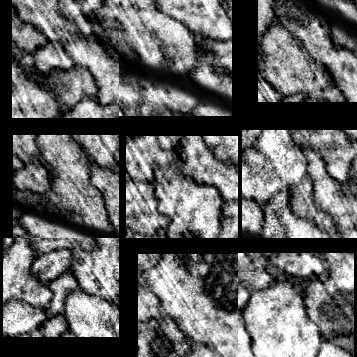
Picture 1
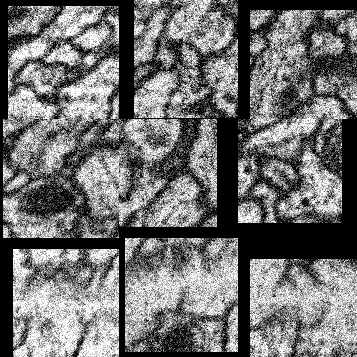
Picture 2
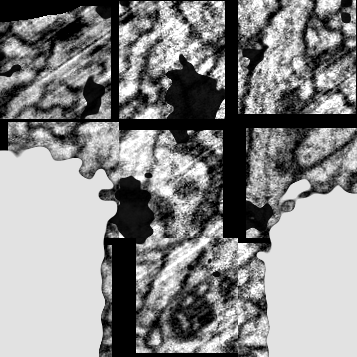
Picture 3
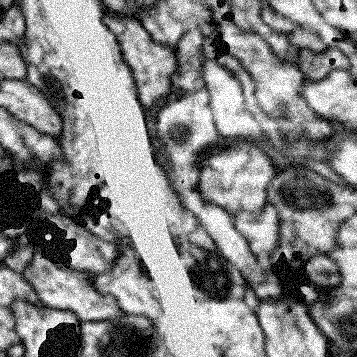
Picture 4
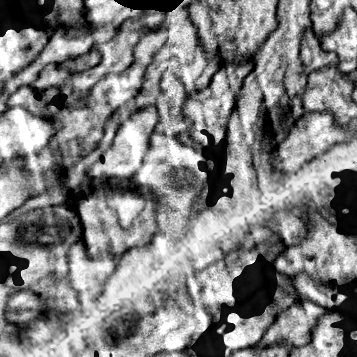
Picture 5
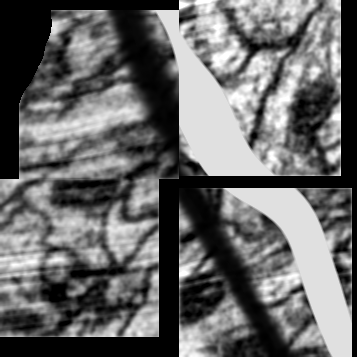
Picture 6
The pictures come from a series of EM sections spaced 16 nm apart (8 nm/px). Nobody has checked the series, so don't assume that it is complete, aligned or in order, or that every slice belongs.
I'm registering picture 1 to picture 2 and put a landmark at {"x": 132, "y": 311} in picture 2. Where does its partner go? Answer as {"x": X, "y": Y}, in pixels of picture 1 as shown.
{"x": 208, "y": 315}

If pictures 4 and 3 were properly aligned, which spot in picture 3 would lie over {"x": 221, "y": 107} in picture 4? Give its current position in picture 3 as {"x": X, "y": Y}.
{"x": 140, "y": 162}

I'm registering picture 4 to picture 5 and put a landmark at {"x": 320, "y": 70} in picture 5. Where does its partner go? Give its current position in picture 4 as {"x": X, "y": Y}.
{"x": 4, "y": 40}

